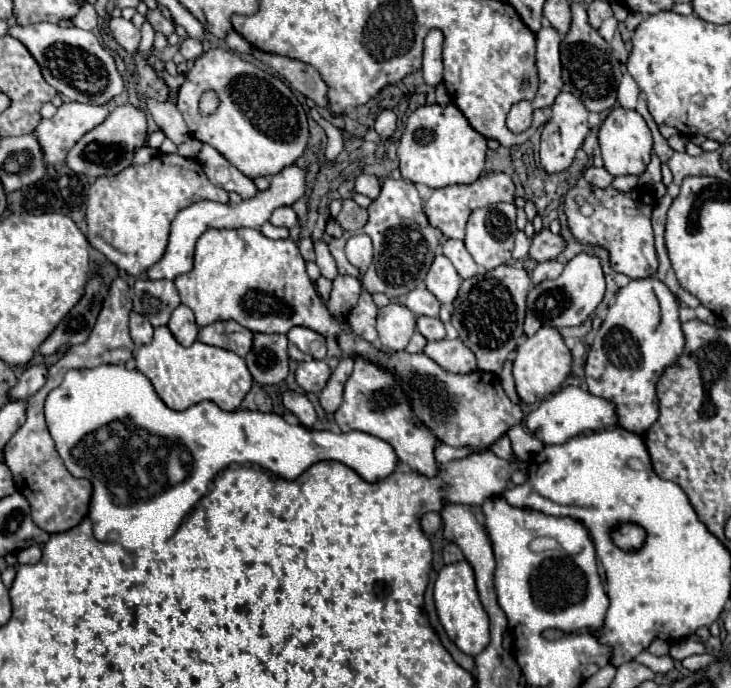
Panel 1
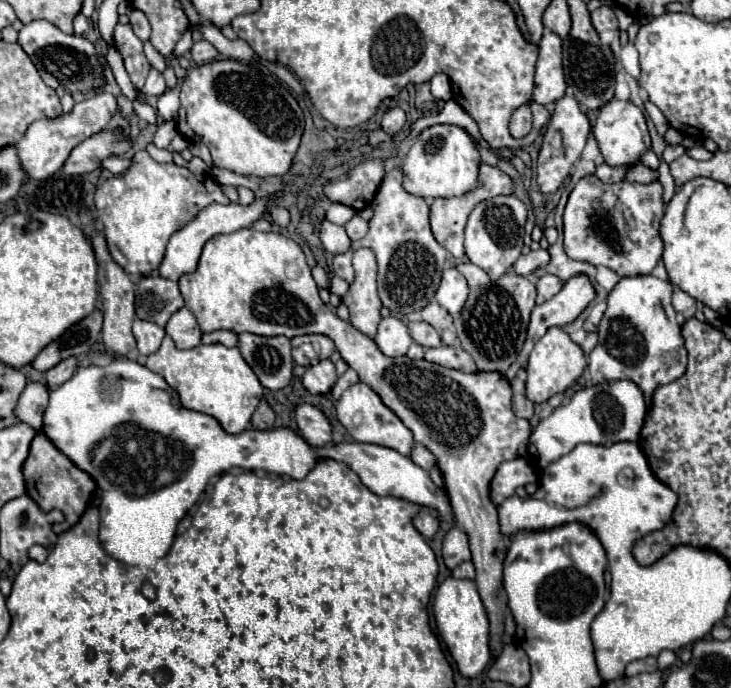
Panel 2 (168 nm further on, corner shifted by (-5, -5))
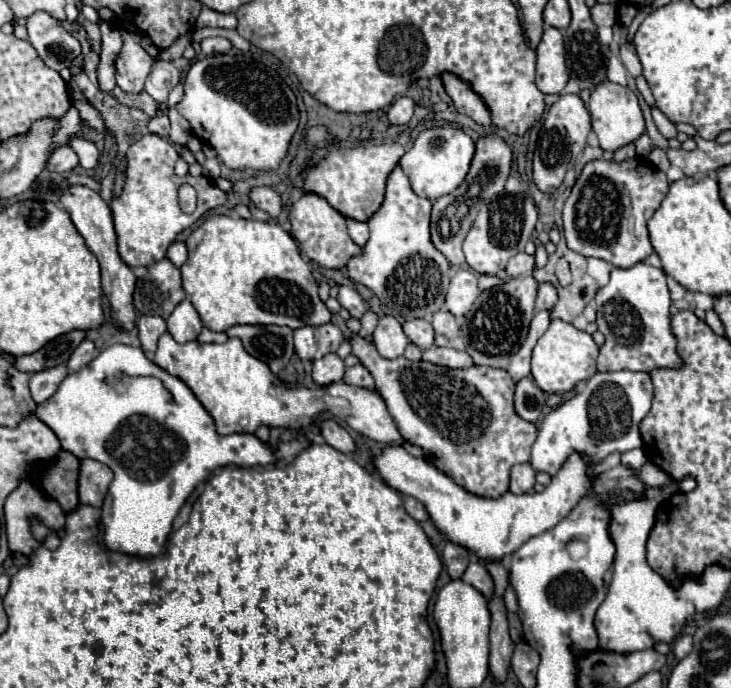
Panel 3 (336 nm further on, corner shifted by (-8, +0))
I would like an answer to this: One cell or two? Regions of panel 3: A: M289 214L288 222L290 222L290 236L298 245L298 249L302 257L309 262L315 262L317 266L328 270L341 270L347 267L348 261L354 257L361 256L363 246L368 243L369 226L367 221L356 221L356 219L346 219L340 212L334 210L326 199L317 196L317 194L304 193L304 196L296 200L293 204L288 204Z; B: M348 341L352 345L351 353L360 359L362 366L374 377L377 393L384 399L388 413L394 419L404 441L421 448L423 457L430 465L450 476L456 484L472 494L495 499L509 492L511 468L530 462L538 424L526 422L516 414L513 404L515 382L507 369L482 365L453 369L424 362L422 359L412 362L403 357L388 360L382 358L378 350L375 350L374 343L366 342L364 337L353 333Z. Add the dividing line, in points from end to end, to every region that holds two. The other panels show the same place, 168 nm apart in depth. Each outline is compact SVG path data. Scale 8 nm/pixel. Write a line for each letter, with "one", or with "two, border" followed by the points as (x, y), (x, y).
A: two, border (347, 219), (346, 231), (349, 237), (362, 247)
B: one

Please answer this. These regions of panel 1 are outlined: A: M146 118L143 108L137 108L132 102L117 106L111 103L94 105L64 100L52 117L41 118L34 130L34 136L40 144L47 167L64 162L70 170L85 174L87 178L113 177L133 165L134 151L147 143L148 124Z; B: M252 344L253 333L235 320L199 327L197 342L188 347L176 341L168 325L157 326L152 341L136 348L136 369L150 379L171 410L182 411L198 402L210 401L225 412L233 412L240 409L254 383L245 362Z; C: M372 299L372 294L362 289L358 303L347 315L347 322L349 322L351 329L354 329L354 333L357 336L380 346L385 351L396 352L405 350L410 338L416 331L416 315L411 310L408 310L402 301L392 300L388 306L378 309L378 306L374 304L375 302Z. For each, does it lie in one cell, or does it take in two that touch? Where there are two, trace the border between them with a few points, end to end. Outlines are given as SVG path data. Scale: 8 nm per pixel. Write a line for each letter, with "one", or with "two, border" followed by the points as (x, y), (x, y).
A: two, border (112, 104), (105, 118), (98, 125), (90, 129), (67, 152), (64, 162)
B: two, border (197, 341), (231, 349), (244, 357)
C: two, border (378, 309), (375, 325), (378, 344)

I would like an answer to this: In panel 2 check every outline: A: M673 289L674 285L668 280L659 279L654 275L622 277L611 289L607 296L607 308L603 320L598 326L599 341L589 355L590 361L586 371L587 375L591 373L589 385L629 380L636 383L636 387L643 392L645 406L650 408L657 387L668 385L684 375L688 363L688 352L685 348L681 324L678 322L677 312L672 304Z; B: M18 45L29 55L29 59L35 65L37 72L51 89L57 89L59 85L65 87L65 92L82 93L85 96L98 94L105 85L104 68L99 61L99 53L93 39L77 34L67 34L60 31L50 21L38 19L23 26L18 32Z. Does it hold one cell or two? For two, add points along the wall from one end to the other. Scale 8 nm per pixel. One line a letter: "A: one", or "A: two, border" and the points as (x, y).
A: one
B: one

